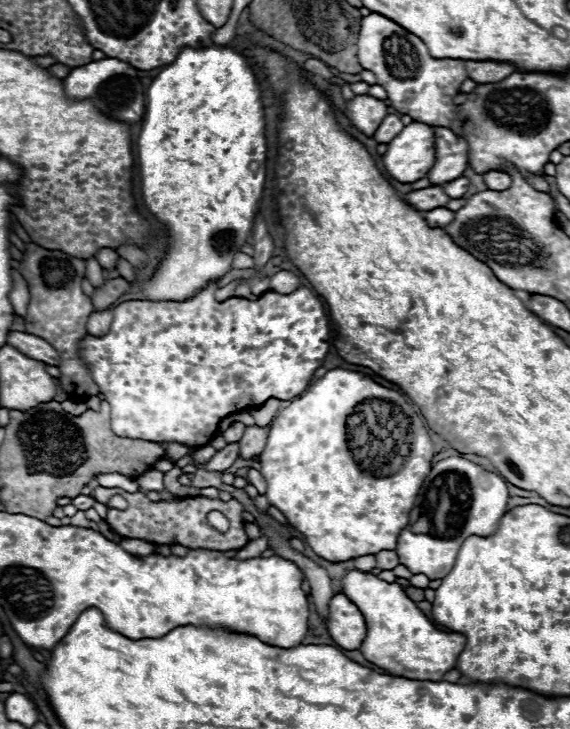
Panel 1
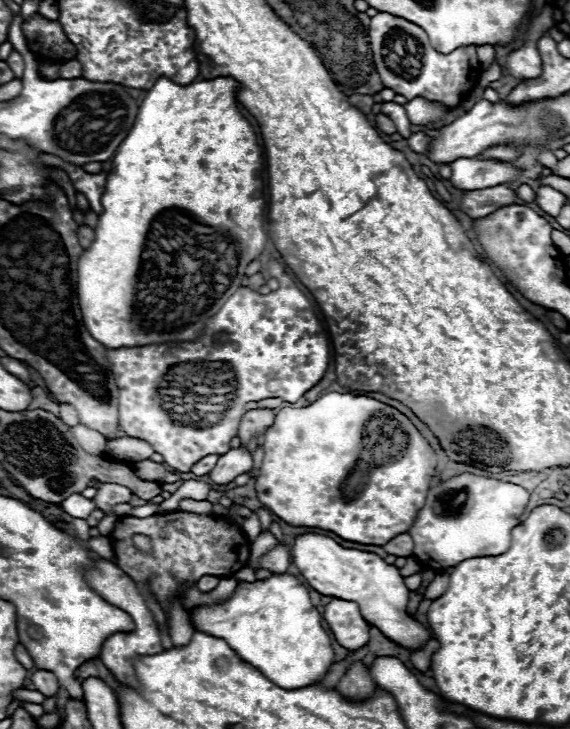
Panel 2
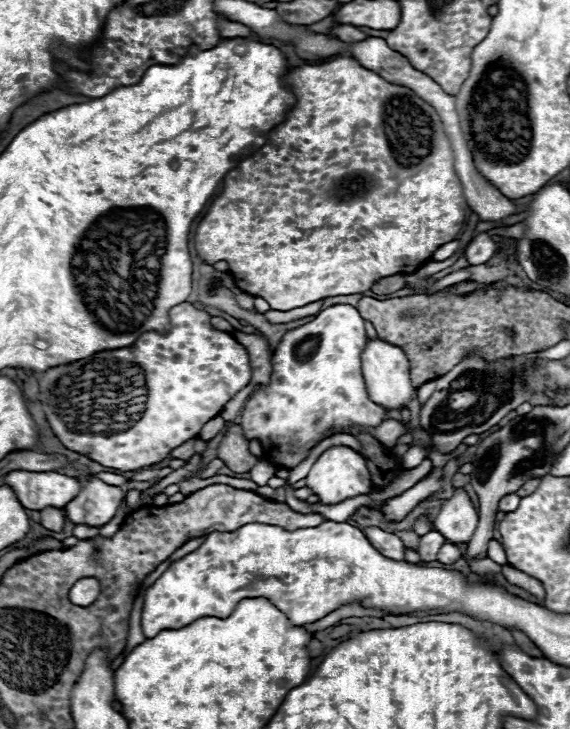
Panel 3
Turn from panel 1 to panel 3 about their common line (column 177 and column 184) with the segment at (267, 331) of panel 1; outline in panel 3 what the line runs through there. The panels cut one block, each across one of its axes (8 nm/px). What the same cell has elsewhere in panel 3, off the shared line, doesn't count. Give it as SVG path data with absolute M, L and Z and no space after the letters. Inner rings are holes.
M182 302L170 310L172 328L168 334L144 332L128 348L104 350L90 358L82 358L66 366L56 366L46 370L40 376L42 410L46 412L46 418L54 434L62 440L62 444L110 468L142 470L162 462L174 448L198 436L202 426L208 420L212 420L216 414L220 414L224 404L236 392L248 386L252 378L246 348L240 342L236 342L228 332L220 332L208 326L208 316L210 316L208 312L198 310L194 304ZM136 388L138 388L138 402L126 400L126 394L122 392L132 392Z

